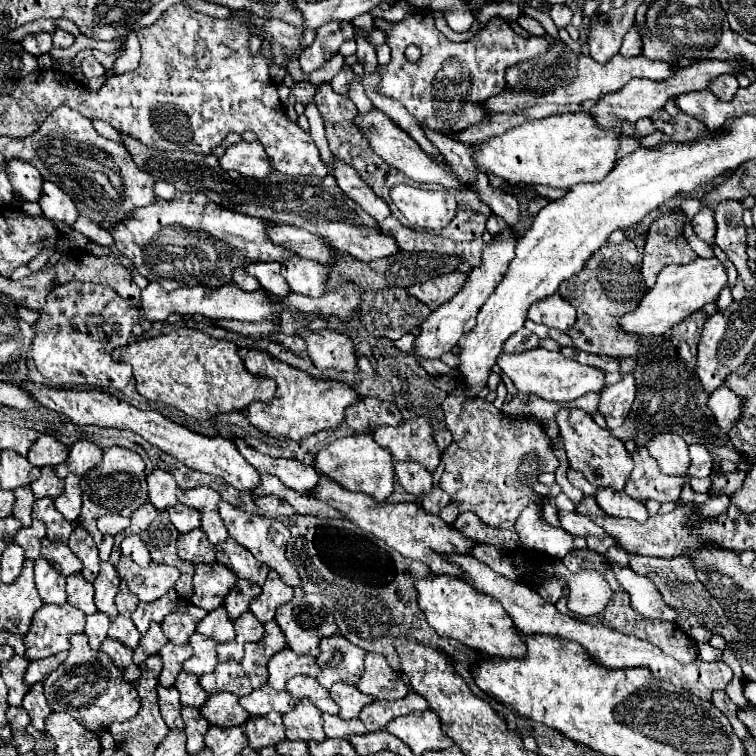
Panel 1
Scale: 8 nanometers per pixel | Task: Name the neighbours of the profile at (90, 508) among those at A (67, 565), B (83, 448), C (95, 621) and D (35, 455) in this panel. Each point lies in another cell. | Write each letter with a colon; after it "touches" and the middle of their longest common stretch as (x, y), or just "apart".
A: apart
B: touches (95, 466)
C: apart
D: apart

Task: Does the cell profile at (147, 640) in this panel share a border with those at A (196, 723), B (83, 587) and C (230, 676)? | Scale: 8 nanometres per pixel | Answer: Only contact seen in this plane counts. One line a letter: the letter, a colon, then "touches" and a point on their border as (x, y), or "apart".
A: apart
B: apart
C: apart

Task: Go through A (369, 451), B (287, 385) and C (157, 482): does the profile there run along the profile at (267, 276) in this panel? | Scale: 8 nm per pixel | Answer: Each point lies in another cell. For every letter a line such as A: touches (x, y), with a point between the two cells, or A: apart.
A: apart
B: apart
C: apart

